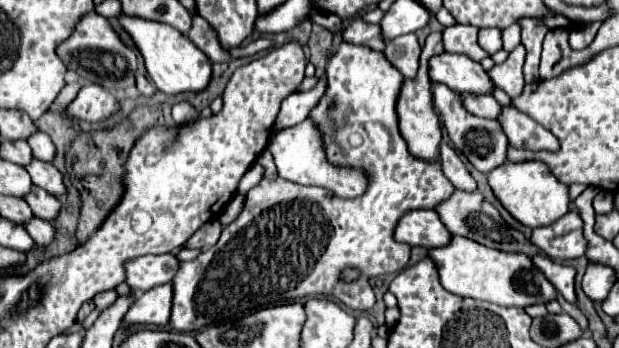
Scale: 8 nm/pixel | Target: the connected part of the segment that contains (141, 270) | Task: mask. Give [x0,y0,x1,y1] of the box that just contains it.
[127,255,179,291]

